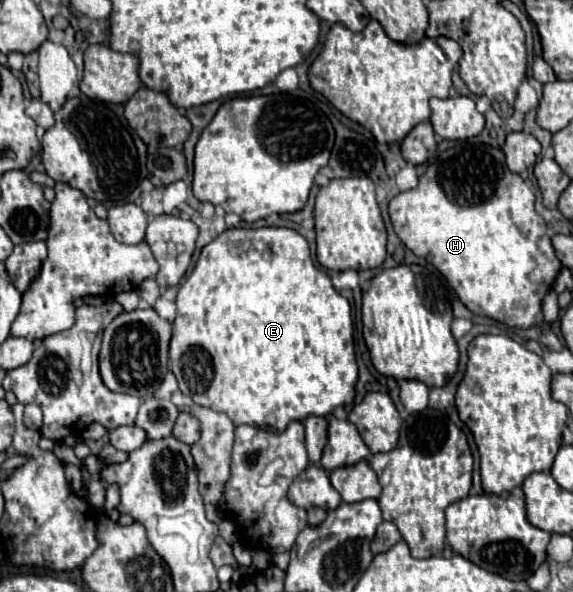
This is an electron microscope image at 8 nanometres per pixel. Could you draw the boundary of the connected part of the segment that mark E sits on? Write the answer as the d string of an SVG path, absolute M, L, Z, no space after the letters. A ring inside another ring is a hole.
M260 227L260 229L226 229L212 243L202 249L202 255L190 273L190 277L180 284L178 297L178 315L174 321L172 341L170 341L170 369L178 379L180 391L192 397L198 405L226 413L234 425L258 425L268 431L282 433L288 423L304 421L308 415L330 415L334 407L346 407L354 401L354 387L358 379L358 365L354 354L353 319L350 303L334 287L326 272L314 265L308 241L286 227Z

